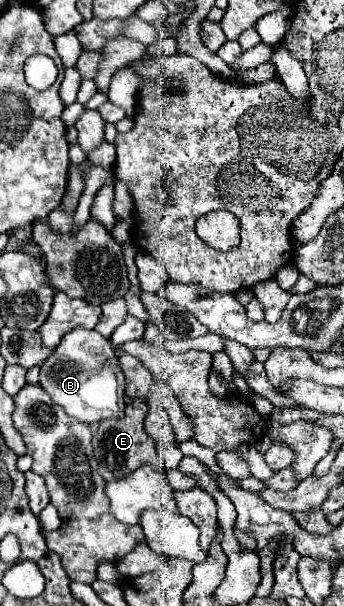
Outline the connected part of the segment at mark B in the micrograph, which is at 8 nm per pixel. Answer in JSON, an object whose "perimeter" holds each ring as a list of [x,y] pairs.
{"perimeter":[[[74,329],[66,333],[54,353],[40,367],[40,387],[70,417],[82,423],[98,423],[102,419],[118,419],[124,415],[124,375],[118,357],[108,339],[90,329]]]}

